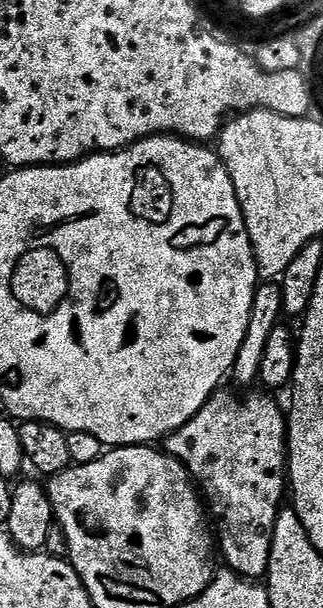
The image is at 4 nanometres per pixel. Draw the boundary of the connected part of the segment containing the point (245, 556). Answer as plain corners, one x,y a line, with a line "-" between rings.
218,390
214,392
212,398
209,399
208,402
205,403
202,406
202,408
199,410
199,414
195,414
195,418
191,418
183,426
179,426
179,430
175,430
174,432
172,432
172,434
165,437
163,441
163,448
164,448
164,451
168,452
170,456
174,456
174,458
177,459
180,462
180,464
184,464
185,467
188,468
190,476
193,477
196,487
199,489
200,495
204,497
204,499
207,501
208,507
211,509
211,512
212,512
211,507
213,507
213,512
215,515
217,515
217,528
215,524
215,536
216,536
216,539
219,541
220,555
222,552
222,554
225,555
226,562
229,563
229,564
226,564
228,571
237,572
238,574
240,574
240,576
244,576
245,579
257,582
257,581
260,581
262,577
266,575
266,572
268,570
268,562
269,562
269,559
271,558
271,540
272,540
272,534
275,533
276,518
278,514
281,512
282,507
286,503
286,500
287,500
287,457
289,454
289,437
288,437
289,426
287,423
287,412
284,407
281,409
280,406
277,405
276,402
273,401
271,397
269,397
272,395
266,394
264,391
249,390
249,391
246,391
246,392
249,392
246,394
246,396
236,396
236,394
233,392
225,392
225,391
226,390

